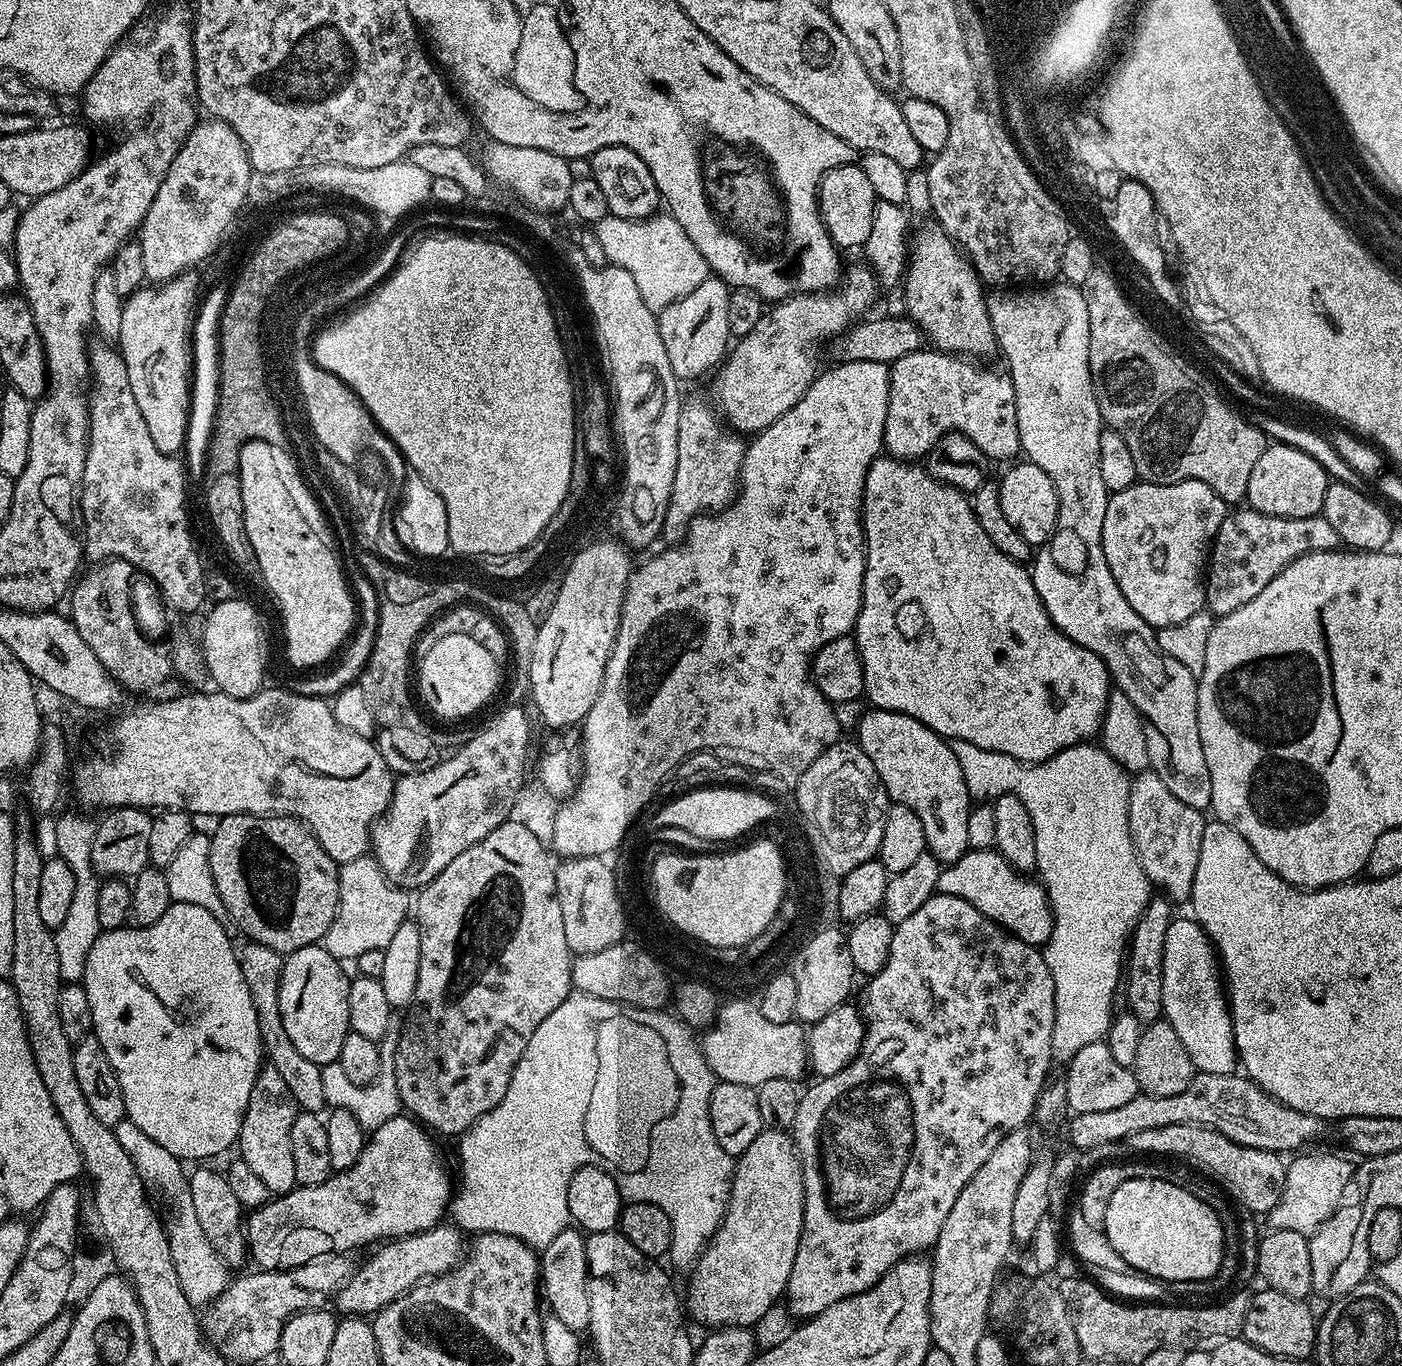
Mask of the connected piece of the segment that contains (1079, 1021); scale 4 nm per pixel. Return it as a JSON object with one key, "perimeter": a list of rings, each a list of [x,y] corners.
{"perimeter":[[[955,739],[951,746],[973,801],[1012,792],[1022,798],[1026,810],[1030,810],[1030,819],[1034,821],[1034,846],[1038,850],[1036,872],[1052,908],[1052,933],[1042,948],[1044,961],[1054,978],[1052,1058],[1056,1062],[1067,1062],[1082,1050],[1082,1046],[1090,1046],[1090,1042],[1107,1037],[1114,1015],[1112,999],[1118,996],[1122,984],[1122,965],[1126,960],[1130,933],[1150,899],[1150,885],[1134,854],[1134,842],[1128,829],[1129,773],[1118,766],[1103,747],[1092,742],[1070,746],[1040,764],[1023,764],[1010,754],[982,750],[974,746],[974,742],[965,740]]]}

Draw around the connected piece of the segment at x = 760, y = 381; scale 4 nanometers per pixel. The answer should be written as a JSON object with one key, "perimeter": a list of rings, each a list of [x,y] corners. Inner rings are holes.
{"perimeter":[[[861,266],[849,272],[847,269],[842,283],[827,292],[804,292],[773,303],[758,326],[754,326],[750,334],[739,337],[737,344],[740,345],[725,355],[715,373],[711,399],[719,415],[741,434],[755,434],[778,422],[786,410],[806,395],[818,375],[815,345],[829,335],[835,338],[847,332],[857,321],[867,317],[876,292],[876,275],[871,268]]]}

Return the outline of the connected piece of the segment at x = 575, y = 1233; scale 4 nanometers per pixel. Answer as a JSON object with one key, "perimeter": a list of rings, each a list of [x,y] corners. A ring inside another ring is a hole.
{"perimeter":[[[569,1226],[539,1253],[542,1298],[549,1313],[556,1315],[570,1330],[587,1333],[590,1322],[590,1290],[586,1262],[586,1236],[581,1229]]]}

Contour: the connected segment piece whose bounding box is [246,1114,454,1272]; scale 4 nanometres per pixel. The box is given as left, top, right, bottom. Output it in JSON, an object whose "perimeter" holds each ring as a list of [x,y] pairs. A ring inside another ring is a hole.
{"perimeter":[[[396,1115],[382,1126],[371,1129],[354,1166],[333,1171],[326,1182],[318,1182],[314,1186],[297,1186],[255,1209],[246,1220],[248,1251],[251,1259],[256,1259],[255,1267],[265,1272],[281,1272],[317,1260],[320,1256],[335,1252],[351,1253],[351,1248],[360,1248],[371,1240],[387,1242],[435,1228],[445,1219],[444,1207],[447,1204],[449,1207],[454,1190],[452,1192],[448,1168],[431,1138],[425,1125],[411,1115]]]}

